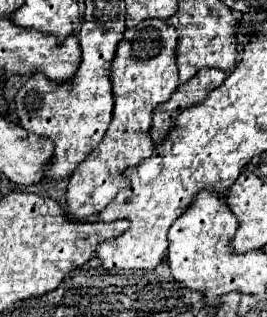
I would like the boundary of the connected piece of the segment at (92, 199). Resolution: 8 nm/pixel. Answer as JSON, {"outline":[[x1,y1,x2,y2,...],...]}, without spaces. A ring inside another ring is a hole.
{"outline":[[143,20,135,28,125,30,125,38,117,46,111,70,115,96,111,128,107,130,103,142,75,168,73,176,69,178,67,204,73,218,81,220,97,216,121,188,129,186,127,180,121,180,121,172,129,166,137,166,143,158,153,154,153,140,149,136,153,108,169,100,179,86,175,60,177,42,177,30,165,20]]}

